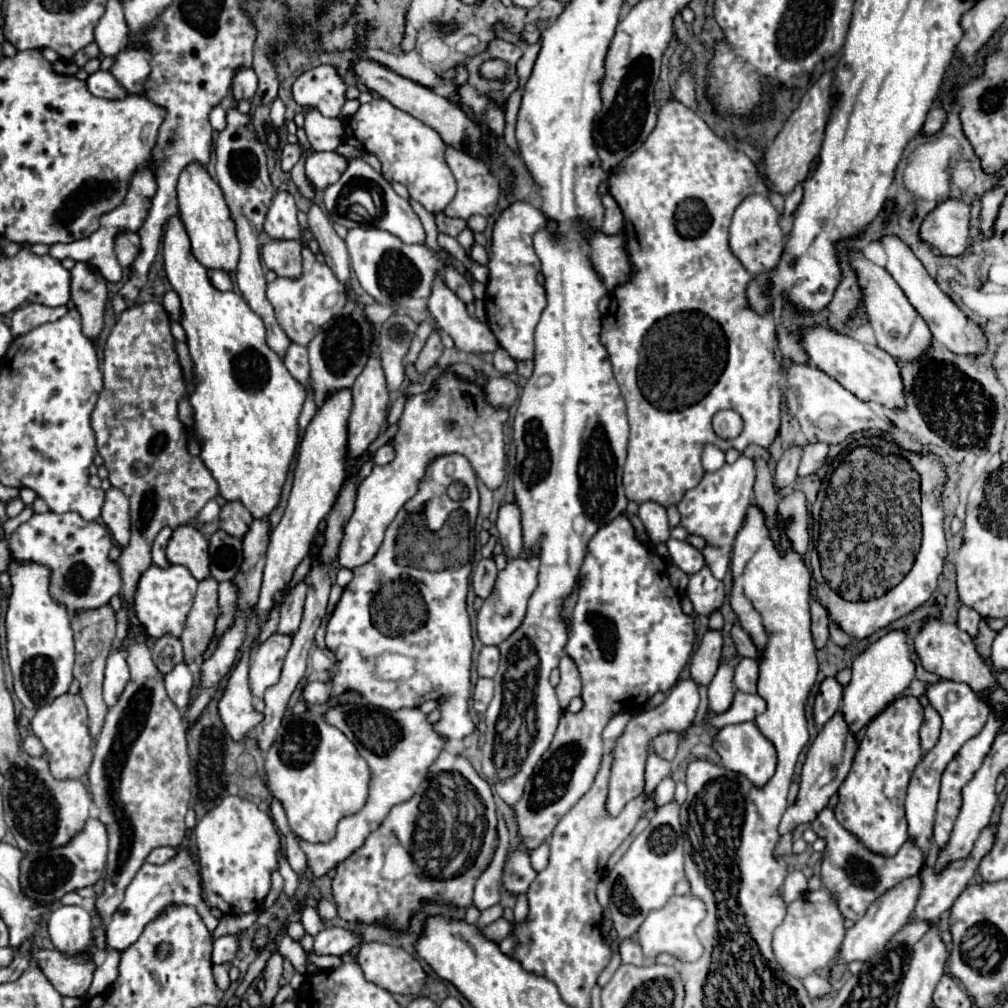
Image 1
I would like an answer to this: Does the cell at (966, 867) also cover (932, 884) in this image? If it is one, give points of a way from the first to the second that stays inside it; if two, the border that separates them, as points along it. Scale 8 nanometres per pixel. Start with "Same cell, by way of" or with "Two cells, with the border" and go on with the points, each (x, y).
Same cell, by way of (949, 877)

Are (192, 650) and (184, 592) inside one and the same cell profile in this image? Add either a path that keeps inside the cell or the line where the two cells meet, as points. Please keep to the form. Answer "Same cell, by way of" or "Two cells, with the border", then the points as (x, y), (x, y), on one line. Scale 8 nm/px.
Two cells, with the border (180, 639), (186, 627), (188, 614), (191, 612), (192, 609), (192, 602), (194, 602), (194, 598), (198, 589), (197, 583)

